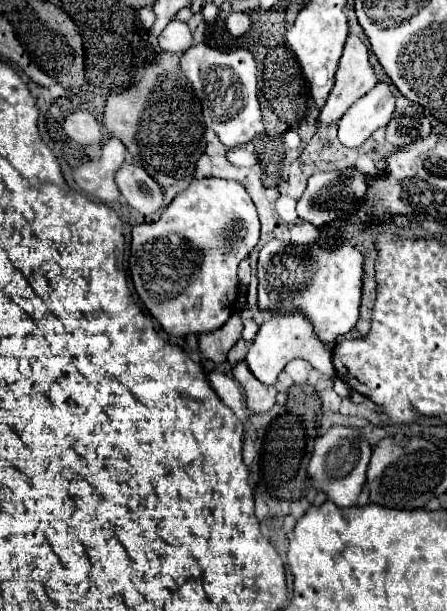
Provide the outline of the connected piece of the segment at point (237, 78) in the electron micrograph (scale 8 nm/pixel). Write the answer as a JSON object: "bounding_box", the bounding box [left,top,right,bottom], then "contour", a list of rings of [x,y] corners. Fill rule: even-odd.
{"bounding_box":[180,44,262,148],"contour":[[[196,44],[180,58],[180,70],[202,102],[204,122],[212,128],[226,148],[248,144],[256,136],[256,124],[262,120],[258,104],[258,78],[254,54],[246,48],[220,52],[207,44]]]}

